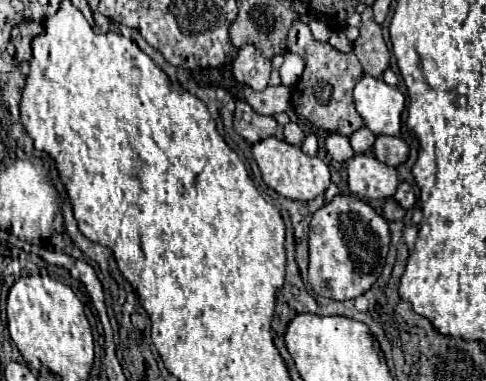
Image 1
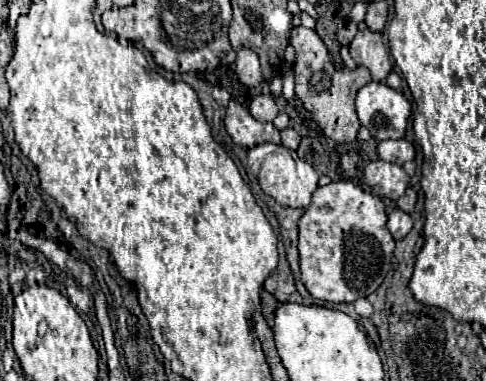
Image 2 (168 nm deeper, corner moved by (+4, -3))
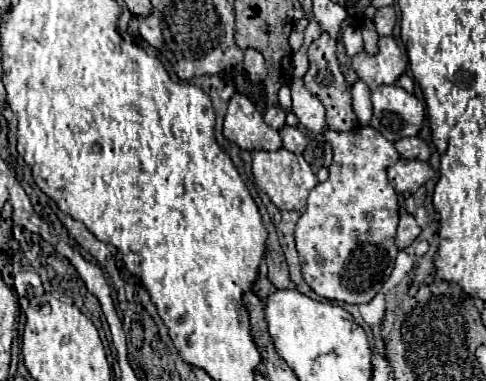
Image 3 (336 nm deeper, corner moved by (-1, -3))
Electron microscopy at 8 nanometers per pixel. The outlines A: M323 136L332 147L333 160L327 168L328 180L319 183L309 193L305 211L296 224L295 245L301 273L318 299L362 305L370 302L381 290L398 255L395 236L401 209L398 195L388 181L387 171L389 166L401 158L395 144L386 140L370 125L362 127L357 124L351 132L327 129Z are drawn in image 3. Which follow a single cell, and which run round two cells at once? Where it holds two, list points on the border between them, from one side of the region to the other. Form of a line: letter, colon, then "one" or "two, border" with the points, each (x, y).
A: one

